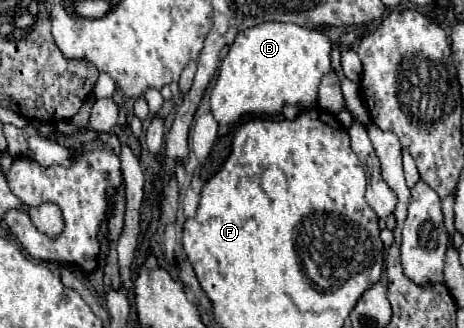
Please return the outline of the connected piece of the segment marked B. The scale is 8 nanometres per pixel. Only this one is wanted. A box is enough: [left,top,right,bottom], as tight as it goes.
[211,22,331,124]

